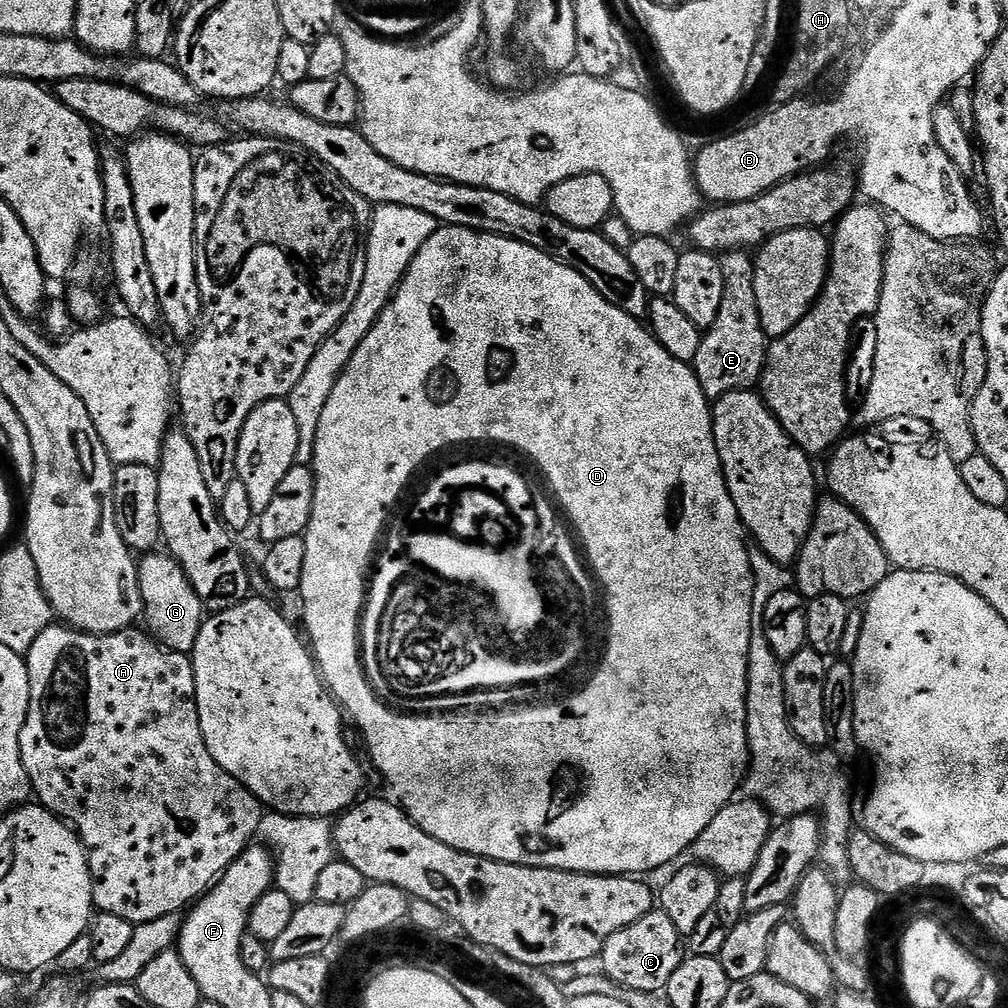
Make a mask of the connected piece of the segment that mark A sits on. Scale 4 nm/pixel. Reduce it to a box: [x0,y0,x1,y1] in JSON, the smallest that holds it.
[20,622,266,926]

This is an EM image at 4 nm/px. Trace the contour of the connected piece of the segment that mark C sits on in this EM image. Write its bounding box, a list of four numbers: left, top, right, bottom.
[598,910,685,993]

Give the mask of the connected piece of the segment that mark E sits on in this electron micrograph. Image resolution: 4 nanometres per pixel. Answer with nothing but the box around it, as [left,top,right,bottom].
[691,251,770,402]

